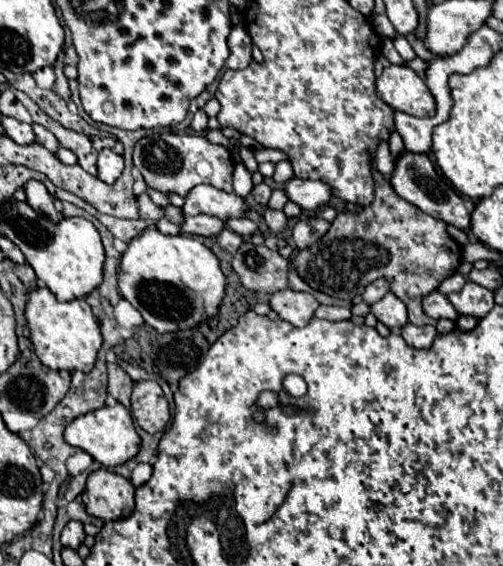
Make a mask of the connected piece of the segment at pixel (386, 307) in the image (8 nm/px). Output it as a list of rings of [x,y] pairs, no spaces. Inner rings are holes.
[[[387,293],[383,299],[371,305],[371,313],[389,329],[401,329],[407,323],[407,307],[393,293]]]

